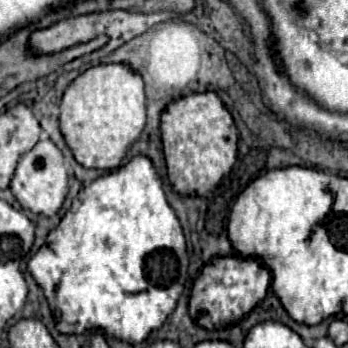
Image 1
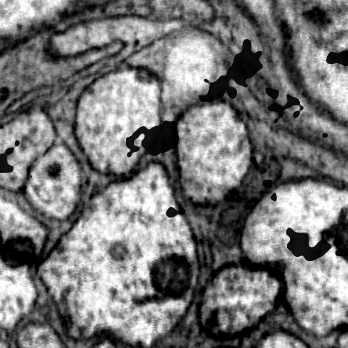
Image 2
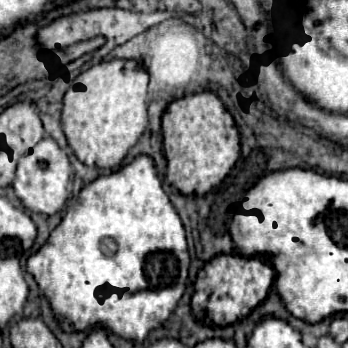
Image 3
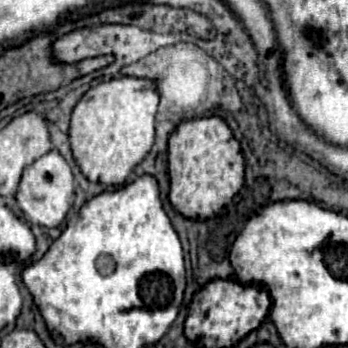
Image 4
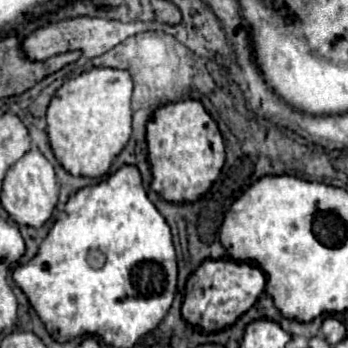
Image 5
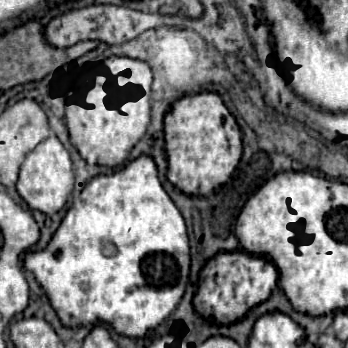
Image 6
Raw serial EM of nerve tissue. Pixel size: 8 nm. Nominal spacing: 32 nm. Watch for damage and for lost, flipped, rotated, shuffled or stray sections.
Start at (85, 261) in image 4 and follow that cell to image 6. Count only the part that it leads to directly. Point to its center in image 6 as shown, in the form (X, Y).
(120, 256)

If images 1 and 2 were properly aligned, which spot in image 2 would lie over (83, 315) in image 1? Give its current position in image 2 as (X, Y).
(92, 321)

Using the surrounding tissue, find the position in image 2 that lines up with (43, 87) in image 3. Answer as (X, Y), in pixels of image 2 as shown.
(58, 92)

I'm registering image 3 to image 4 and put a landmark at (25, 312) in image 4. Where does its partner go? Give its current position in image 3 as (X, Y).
(32, 300)

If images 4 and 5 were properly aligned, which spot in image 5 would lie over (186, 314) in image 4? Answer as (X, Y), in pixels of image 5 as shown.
(182, 299)

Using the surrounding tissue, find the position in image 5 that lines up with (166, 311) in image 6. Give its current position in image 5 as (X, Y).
(155, 320)

